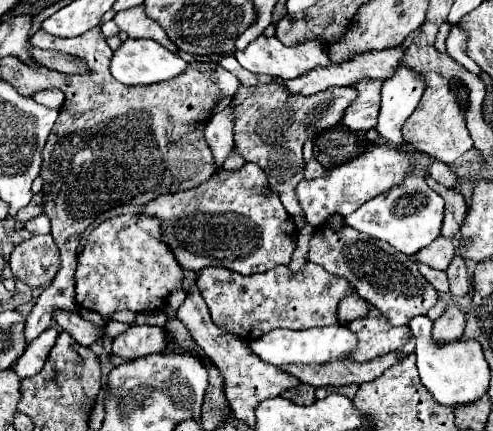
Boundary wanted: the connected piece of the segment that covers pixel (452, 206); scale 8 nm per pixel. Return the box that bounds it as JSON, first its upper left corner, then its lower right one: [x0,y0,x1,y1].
[429,176,467,236]

